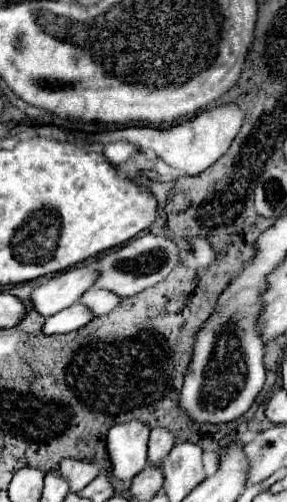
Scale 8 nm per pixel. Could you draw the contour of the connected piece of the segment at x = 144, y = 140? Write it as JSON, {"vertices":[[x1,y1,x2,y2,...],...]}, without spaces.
{"vertices":[[224,105,224,107,202,111,198,117,164,131,150,127,128,127,128,129,98,133,94,135,94,141,102,145,112,141,128,141,134,143,140,151,154,151,164,163,168,163,170,167,174,167,184,175,198,175,228,151,232,139,242,127,242,119,244,119,244,111,238,105]]}

